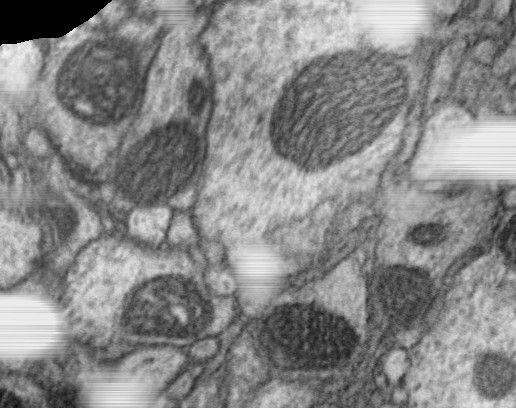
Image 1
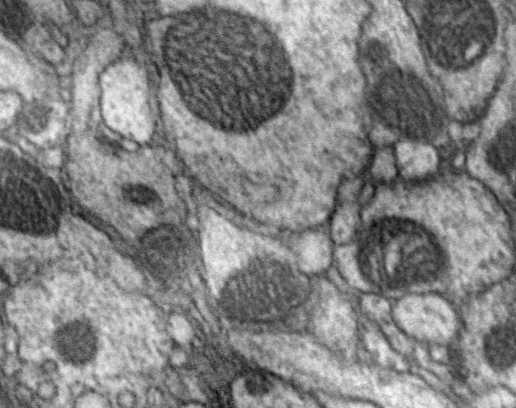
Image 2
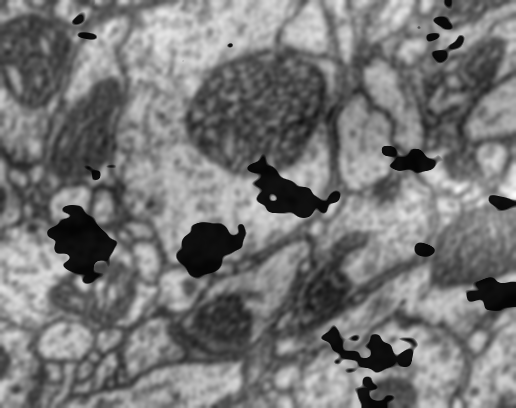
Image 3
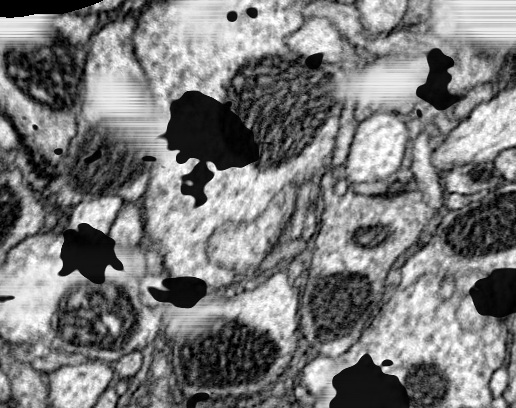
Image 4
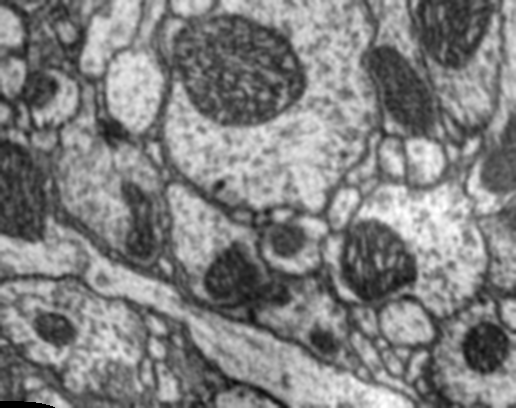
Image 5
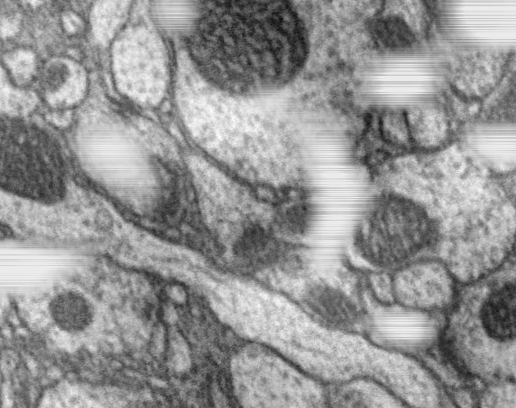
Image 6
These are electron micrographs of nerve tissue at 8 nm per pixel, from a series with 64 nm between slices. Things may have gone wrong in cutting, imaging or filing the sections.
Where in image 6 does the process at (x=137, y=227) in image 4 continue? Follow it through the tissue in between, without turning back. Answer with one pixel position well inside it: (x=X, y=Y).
(x=394, y=127)

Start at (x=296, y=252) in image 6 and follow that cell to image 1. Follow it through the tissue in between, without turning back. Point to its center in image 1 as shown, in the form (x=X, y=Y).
(x=247, y=371)

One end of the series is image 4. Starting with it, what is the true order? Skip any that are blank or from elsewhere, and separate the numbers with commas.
4, 1, 2, 3, 5, 6

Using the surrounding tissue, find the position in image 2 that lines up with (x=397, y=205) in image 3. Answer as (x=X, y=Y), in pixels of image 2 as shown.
(x=101, y=157)

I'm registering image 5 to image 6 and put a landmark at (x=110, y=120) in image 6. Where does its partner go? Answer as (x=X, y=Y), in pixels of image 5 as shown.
(x=96, y=144)

